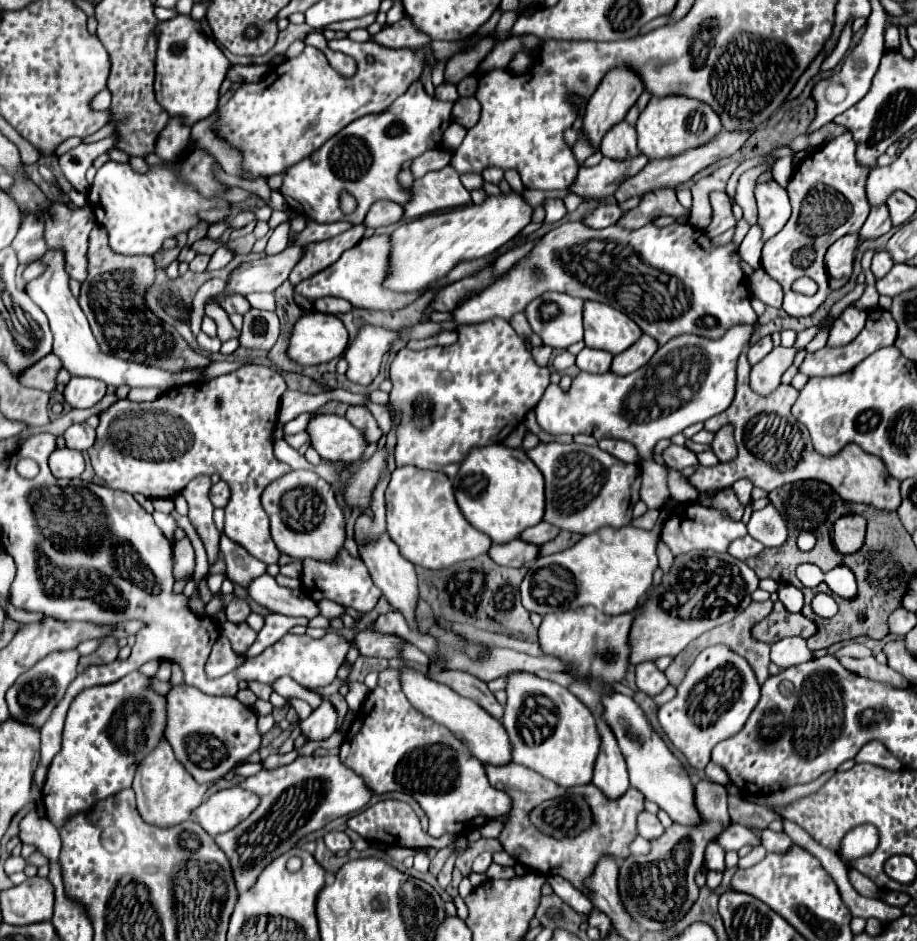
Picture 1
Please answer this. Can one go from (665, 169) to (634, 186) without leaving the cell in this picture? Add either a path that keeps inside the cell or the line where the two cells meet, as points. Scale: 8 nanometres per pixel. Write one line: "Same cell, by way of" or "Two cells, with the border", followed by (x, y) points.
Same cell, by way of (648, 173)

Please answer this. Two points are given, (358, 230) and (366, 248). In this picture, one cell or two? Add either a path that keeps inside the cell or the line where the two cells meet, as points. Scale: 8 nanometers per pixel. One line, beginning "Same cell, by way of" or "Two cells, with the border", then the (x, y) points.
Two cells, with the border (296, 286), (336, 263), (345, 251), (357, 245), (364, 238)

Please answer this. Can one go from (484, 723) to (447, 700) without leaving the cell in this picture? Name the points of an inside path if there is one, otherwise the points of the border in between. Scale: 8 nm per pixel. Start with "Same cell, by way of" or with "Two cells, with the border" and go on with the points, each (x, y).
Same cell, by way of (465, 714)

